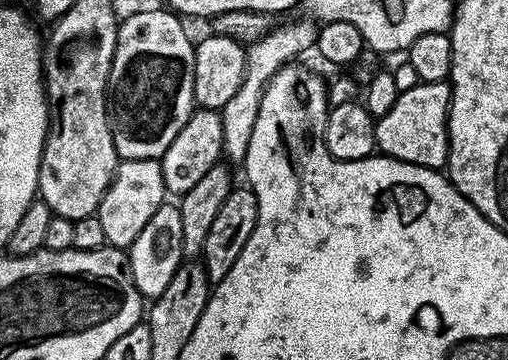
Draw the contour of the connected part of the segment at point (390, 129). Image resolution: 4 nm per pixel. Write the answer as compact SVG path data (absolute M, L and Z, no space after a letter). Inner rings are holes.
M424 81L399 98L375 121L375 148L399 161L442 170L447 163L447 113L451 110L451 86L447 81Z

